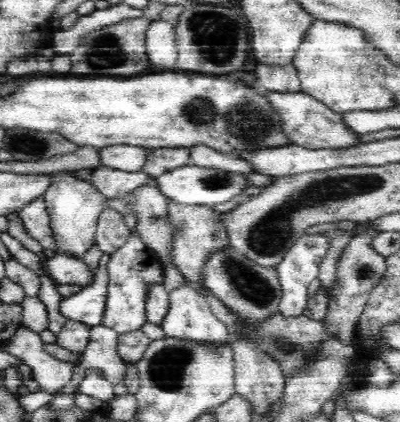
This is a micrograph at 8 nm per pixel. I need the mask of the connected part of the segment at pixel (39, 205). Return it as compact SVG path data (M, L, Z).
M43 196L29 202L18 211L20 223L26 233L45 249L57 250L57 241L50 227L50 216Z

